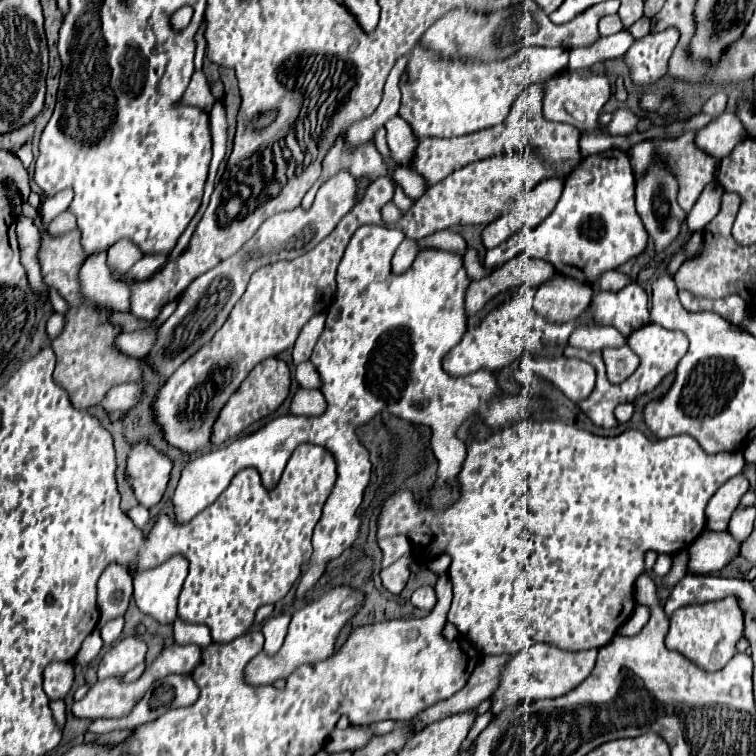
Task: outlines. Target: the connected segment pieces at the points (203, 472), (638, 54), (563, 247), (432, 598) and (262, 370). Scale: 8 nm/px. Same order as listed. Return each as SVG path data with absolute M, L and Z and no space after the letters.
M360 226L344 252L336 274L336 300L328 310L324 332L310 356L310 362L324 382L322 394L328 402L324 416L280 416L258 432L234 440L226 448L194 458L182 470L182 478L172 498L176 522L186 524L210 506L240 470L256 468L264 488L272 490L280 482L284 466L298 444L312 442L326 448L336 460L338 478L324 504L322 518L316 524L312 538L314 552L310 568L298 584L298 598L316 584L328 562L339 557L359 536L361 520L357 510L370 480L370 460L368 450L354 434L356 426L386 410L408 422L430 426L436 432L432 450L438 460L438 474L424 502L438 510L458 500L456 476L462 470L466 452L454 432L466 416L476 412L488 426L502 428L504 424L518 422L524 412L542 410L538 400L524 392L520 396L500 396L494 374L488 371L479 370L462 378L452 378L444 372L442 358L466 332L468 316L464 310L464 292L468 288L468 276L458 254L436 248L420 250L410 270L392 274L387 255L394 253L400 242L402 234L398 230L392 232L392 228L386 226Z
M670 28L660 34L646 34L644 38L634 40L630 50L624 54L632 82L640 86L658 82L668 72L668 60L678 38L680 34Z
M606 150L584 158L564 180L564 192L554 212L536 228L522 228L504 244L488 250L484 267L504 266L530 248L532 258L550 262L560 274L592 286L598 292L598 278L640 256L648 244L648 232L634 208L634 172L624 150Z
M420 586L412 594L412 604L422 610L432 610L436 604L436 592L432 586Z
M266 358L250 372L250 376L242 382L242 386L232 394L232 400L228 400L228 404L220 410L220 414L212 426L210 442L222 444L222 442L238 436L250 424L276 412L282 406L282 402L288 398L288 394L290 394L290 370L288 370L286 362L278 360L278 358Z

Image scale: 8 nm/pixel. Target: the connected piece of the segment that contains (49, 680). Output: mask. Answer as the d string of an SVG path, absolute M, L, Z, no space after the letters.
M50 662L44 670L44 692L50 700L60 700L68 694L74 682L74 666L70 662Z

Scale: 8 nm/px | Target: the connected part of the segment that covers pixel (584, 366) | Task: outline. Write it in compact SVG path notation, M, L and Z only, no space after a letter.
M528 358L522 366L558 386L572 402L586 398L594 386L594 368L578 358Z

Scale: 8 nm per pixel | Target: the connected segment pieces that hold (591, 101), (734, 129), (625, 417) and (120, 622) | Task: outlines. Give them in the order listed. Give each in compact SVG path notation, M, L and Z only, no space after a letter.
M562 72L548 80L544 96L544 116L554 122L572 124L578 130L592 130L596 128L596 118L608 100L610 100L610 82L604 74L588 72L586 76L582 76L578 72Z
M724 112L718 118L714 118L708 126L698 130L696 142L702 150L706 150L716 160L720 160L728 156L728 152L732 152L732 148L744 138L746 138L746 132L740 120L734 114Z
M620 404L616 410L614 410L614 416L618 420L618 424L626 424L634 414L634 404Z
M114 618L114 620L108 620L100 632L102 632L102 640L106 646L112 646L112 642L116 642L120 638L120 632L122 632L122 626L124 626L124 618Z

